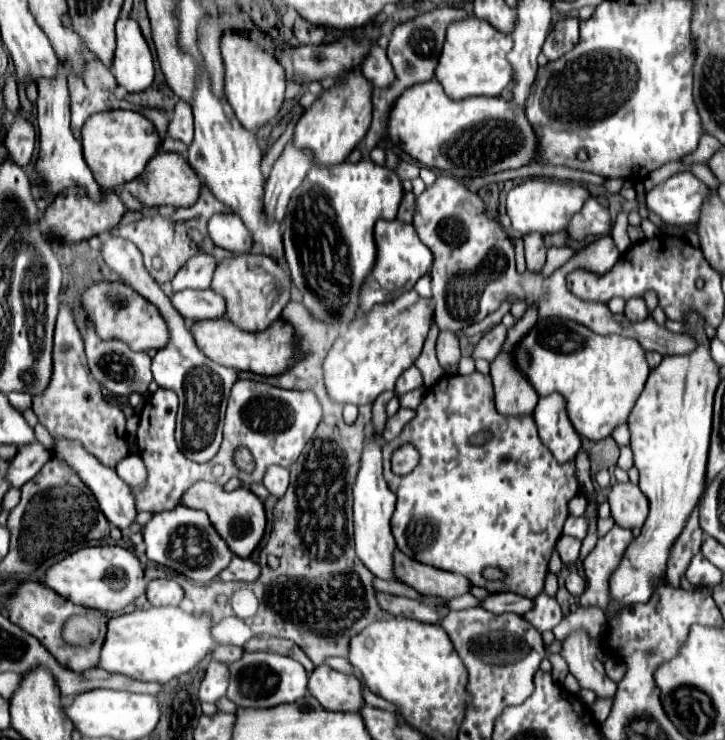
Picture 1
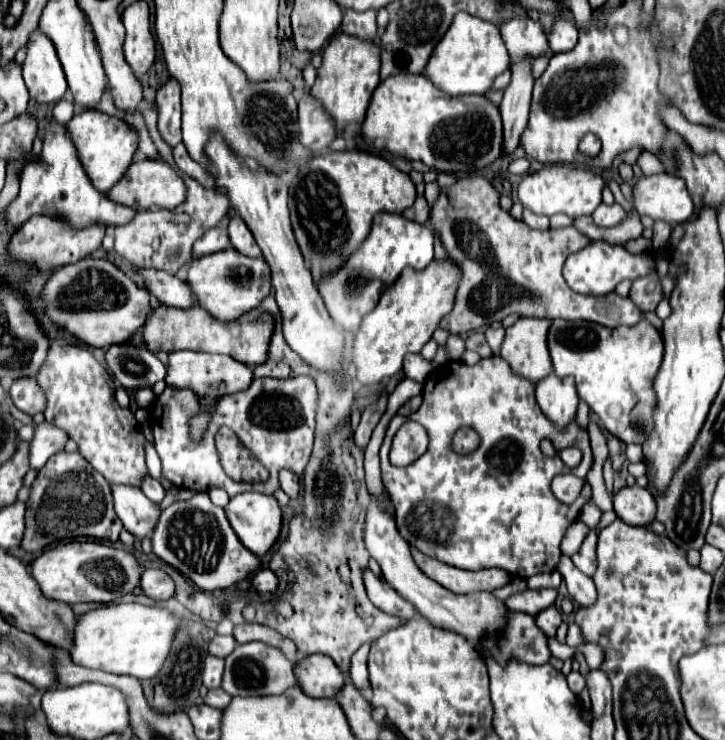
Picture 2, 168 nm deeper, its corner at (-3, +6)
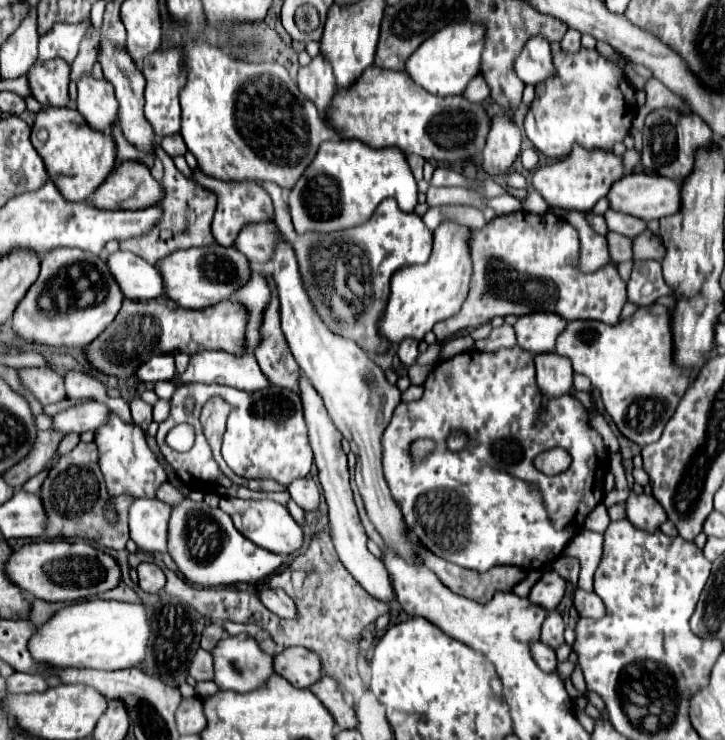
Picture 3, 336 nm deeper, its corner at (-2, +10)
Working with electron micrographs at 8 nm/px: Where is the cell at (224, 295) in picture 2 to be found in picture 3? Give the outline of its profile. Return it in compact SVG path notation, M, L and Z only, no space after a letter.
M210 244L168 254L166 258L162 258L162 262L158 262L158 270L162 270L162 280L166 282L166 298L176 302L178 306L200 310L228 300L242 284L246 284L250 276L250 262L234 246L224 248L218 244Z

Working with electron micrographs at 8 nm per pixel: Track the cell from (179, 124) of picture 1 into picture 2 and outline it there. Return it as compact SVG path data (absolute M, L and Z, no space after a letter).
M169 80L157 92L159 132L169 146L181 144L181 90L175 80Z

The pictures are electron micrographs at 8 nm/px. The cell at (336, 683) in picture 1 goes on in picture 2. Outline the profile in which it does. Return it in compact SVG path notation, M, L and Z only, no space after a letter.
M325 654L303 658L297 664L295 674L303 692L315 698L335 698L347 684L347 676Z

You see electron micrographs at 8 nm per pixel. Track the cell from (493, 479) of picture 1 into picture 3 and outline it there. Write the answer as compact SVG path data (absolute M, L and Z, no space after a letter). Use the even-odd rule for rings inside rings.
M520 346L496 352L468 350L448 358L434 366L424 382L424 394L420 400L400 402L396 406L382 436L384 476L394 500L402 508L410 532L416 534L430 552L476 572L486 572L492 566L502 564L540 570L550 566L574 534L580 532L586 514L604 500L602 484L610 466L608 452L602 436L588 426L586 408L572 394L546 402L544 412L540 406L542 392L536 386L534 358ZM452 432L464 432L468 436L468 444L458 452L452 452L446 446L446 438ZM418 438L436 440L436 450L420 466L414 466L408 450ZM556 446L570 452L572 464L558 476L546 476L534 468L534 458Z

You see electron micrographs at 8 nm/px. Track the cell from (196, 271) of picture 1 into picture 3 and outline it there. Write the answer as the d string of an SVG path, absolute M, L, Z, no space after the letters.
M194 168L192 176L204 186L210 188L218 194L218 208L214 214L214 222L212 222L212 234L216 238L216 242L220 246L232 246L234 240L238 238L238 230L242 230L242 226L250 224L250 222L266 222L266 220L274 220L274 204L270 200L270 196L266 194L266 190L262 190L260 184L256 182L224 182L224 180L216 180L206 176L202 170Z

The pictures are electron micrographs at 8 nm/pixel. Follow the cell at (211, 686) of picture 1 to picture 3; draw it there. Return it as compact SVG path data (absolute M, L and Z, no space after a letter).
M198 650L198 654L194 654L192 662L190 662L190 676L194 680L212 680L214 676L214 662L212 662L212 654L206 650Z

